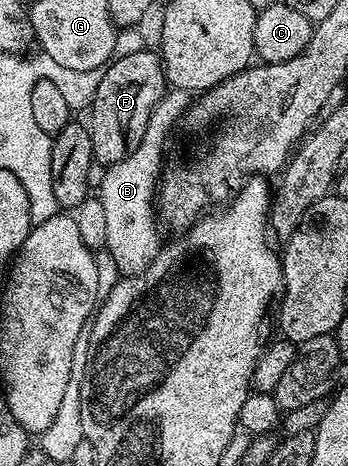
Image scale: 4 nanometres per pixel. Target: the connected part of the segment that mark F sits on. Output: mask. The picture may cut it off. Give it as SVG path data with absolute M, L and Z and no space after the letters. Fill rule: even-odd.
M142 48L128 57L120 57L101 72L100 82L90 106L92 156L97 166L107 167L126 159L132 147L142 143L142 135L146 135L146 123L150 123L154 107L164 97L164 62L155 52L148 52L147 48Z

